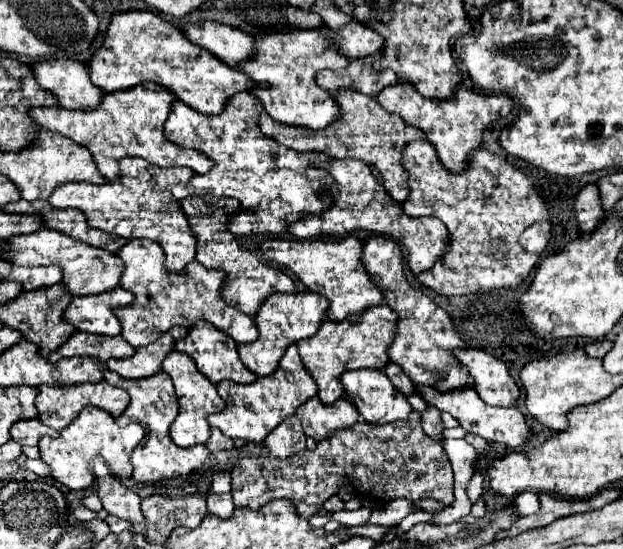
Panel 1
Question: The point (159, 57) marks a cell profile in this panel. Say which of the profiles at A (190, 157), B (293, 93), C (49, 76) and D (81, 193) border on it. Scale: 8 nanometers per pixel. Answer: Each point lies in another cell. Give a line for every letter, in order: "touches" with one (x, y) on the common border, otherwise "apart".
A: touches (146, 81)
B: touches (248, 77)
C: touches (93, 82)
D: apart

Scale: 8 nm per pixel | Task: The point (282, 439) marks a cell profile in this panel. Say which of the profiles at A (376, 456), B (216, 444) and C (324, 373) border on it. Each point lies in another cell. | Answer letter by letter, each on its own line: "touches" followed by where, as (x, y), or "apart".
A: touches (283, 458)
B: apart
C: apart

